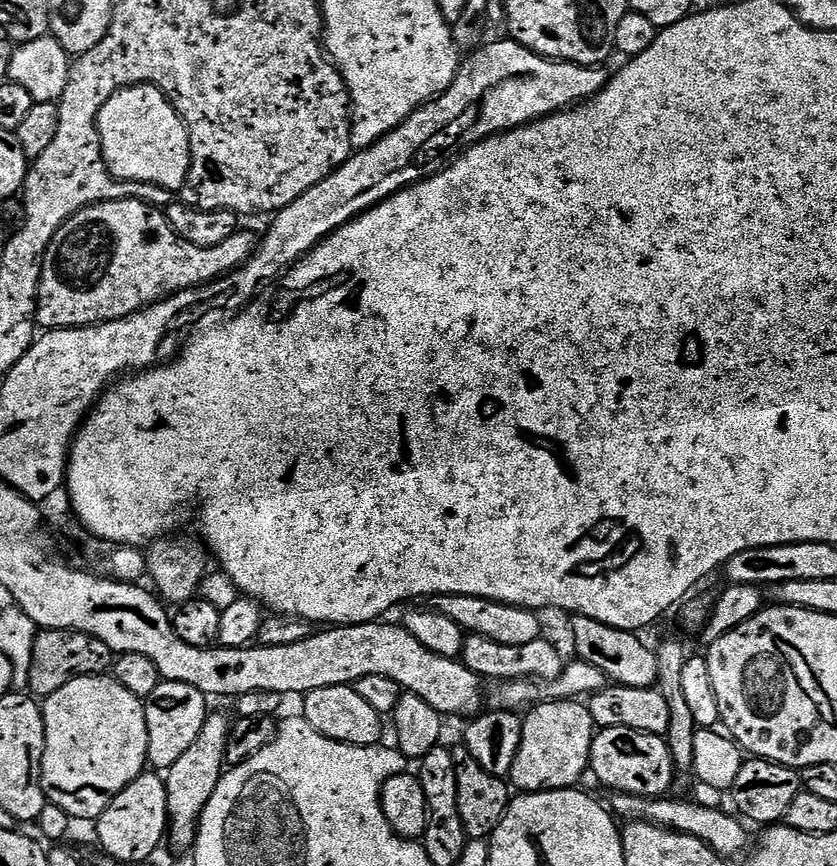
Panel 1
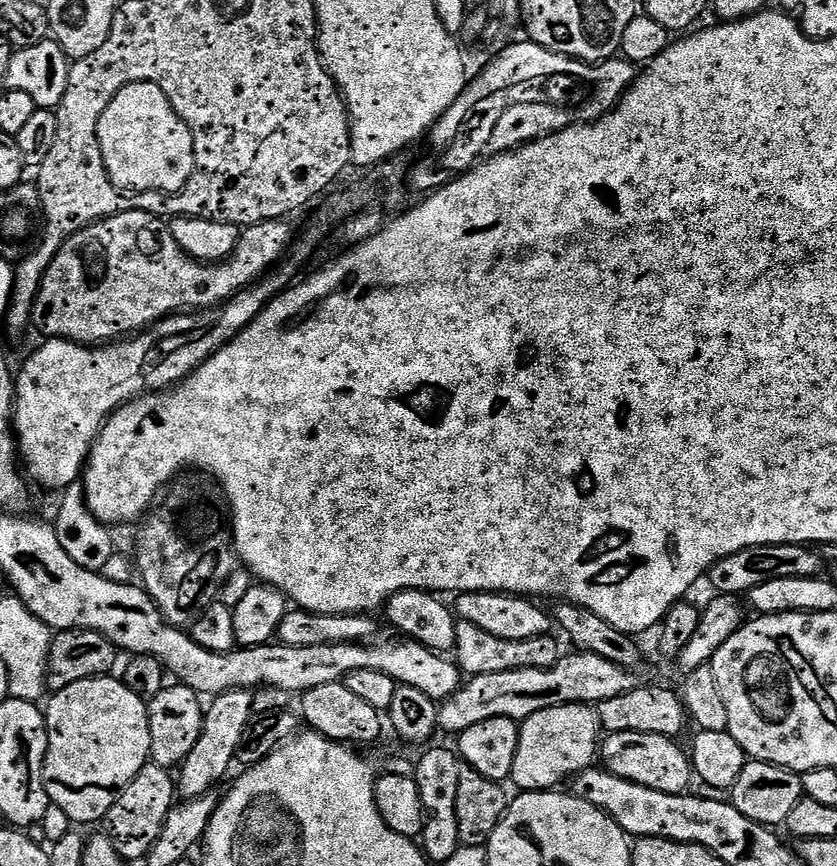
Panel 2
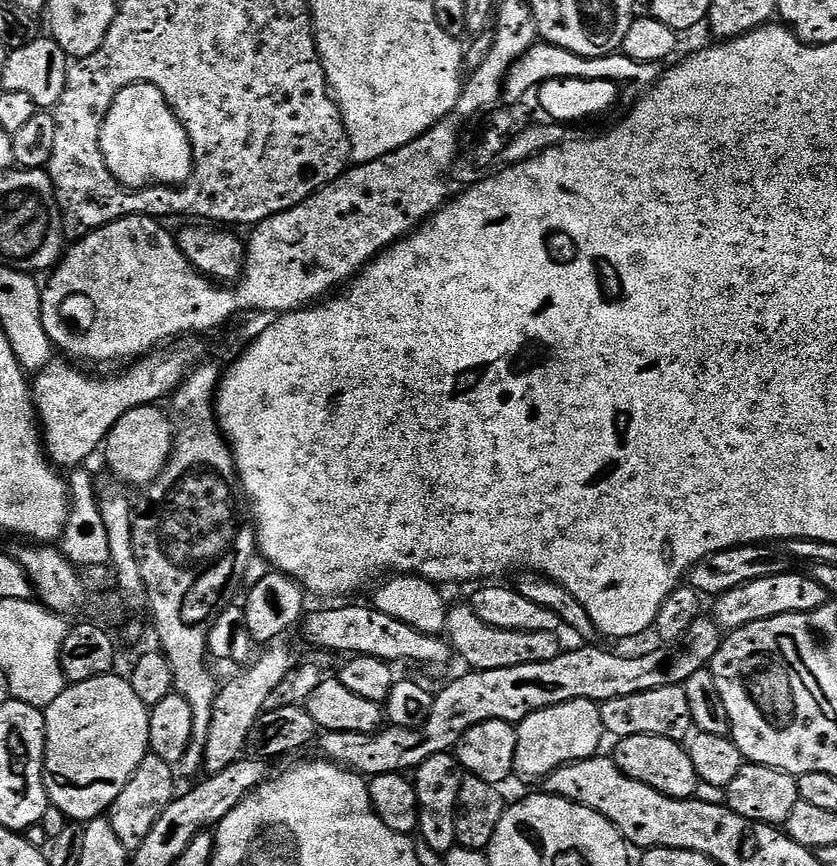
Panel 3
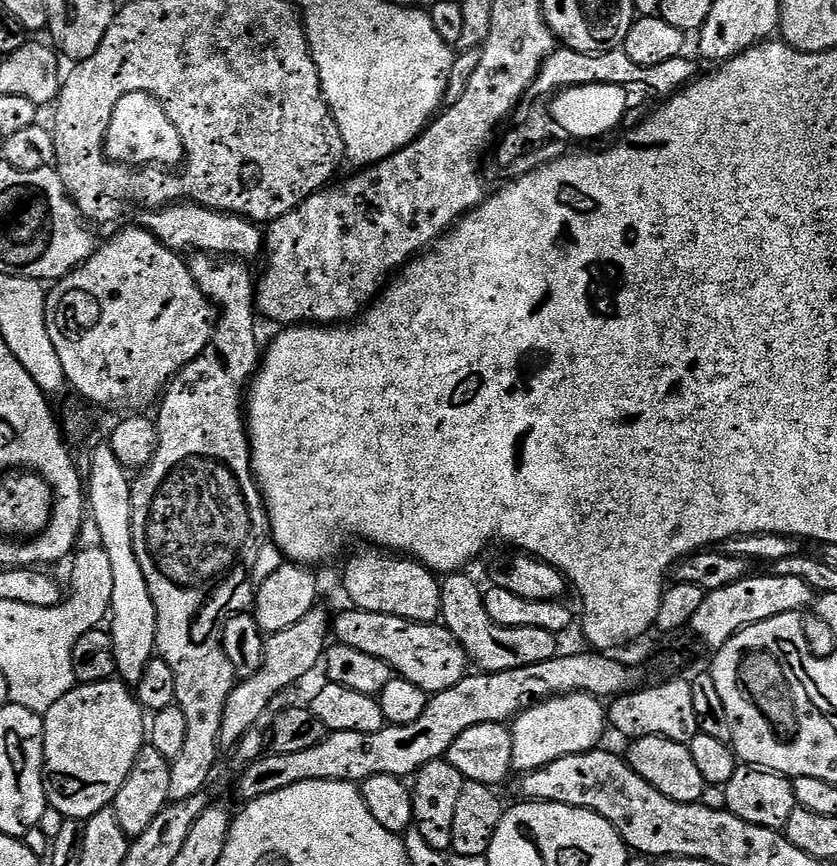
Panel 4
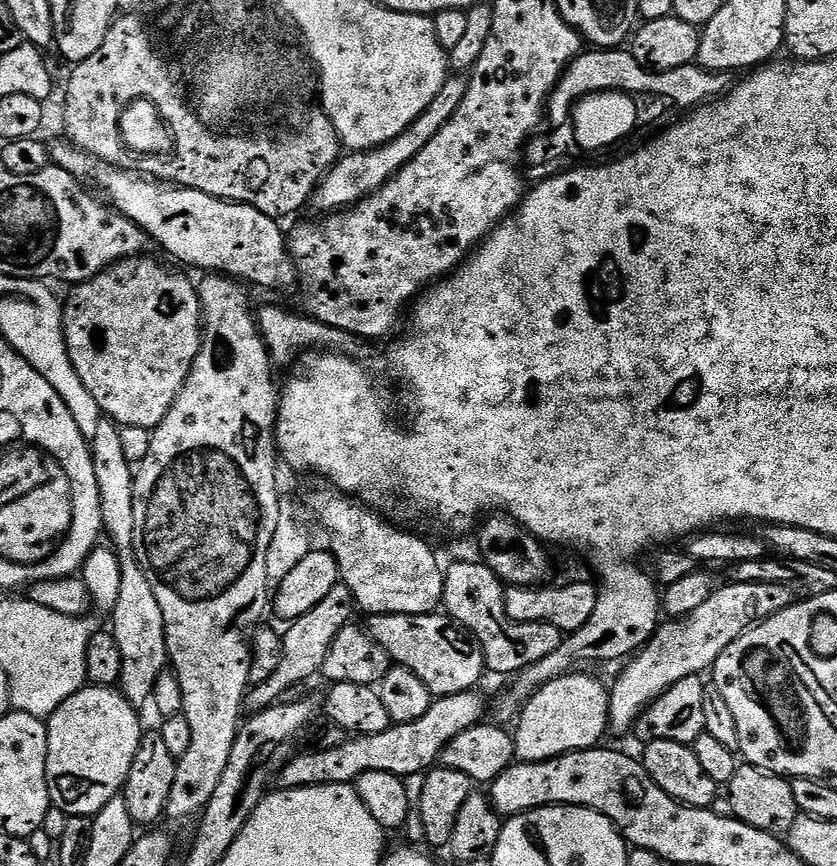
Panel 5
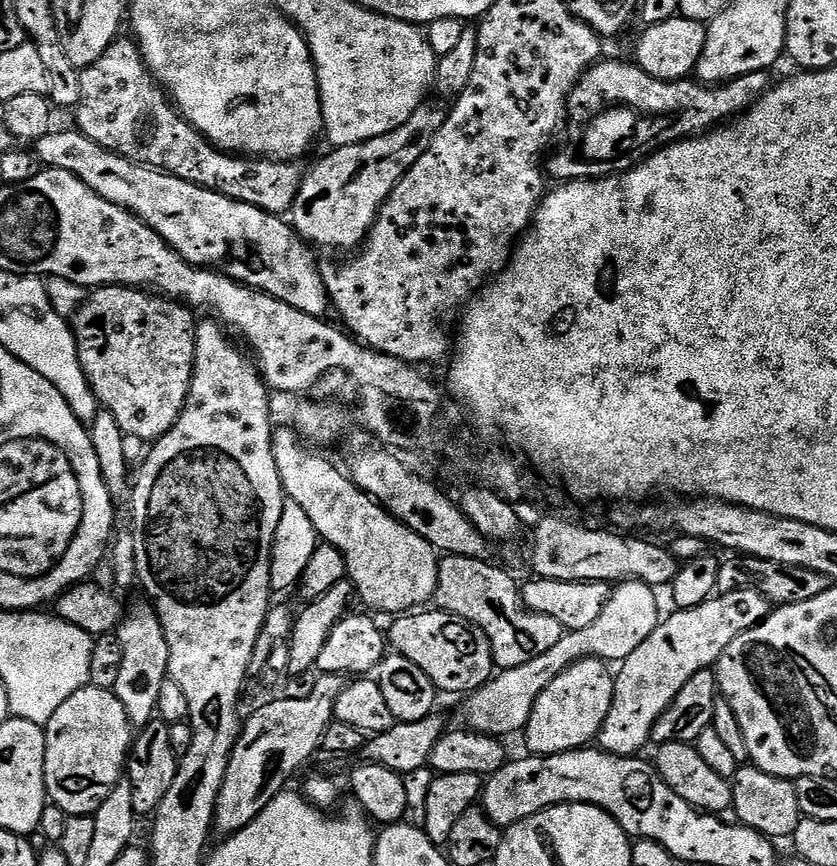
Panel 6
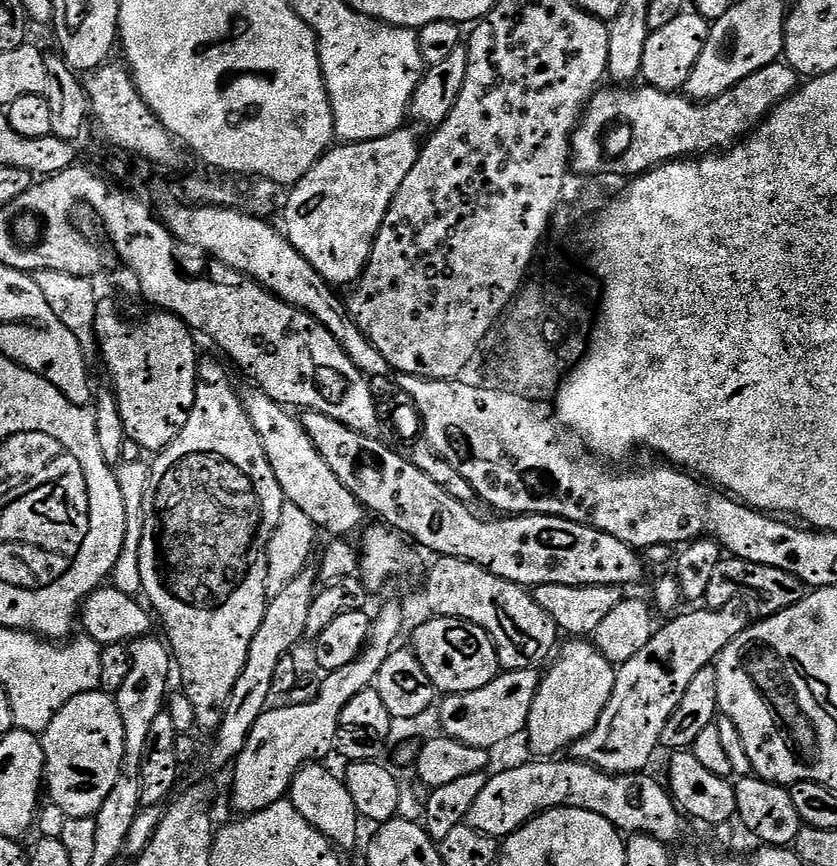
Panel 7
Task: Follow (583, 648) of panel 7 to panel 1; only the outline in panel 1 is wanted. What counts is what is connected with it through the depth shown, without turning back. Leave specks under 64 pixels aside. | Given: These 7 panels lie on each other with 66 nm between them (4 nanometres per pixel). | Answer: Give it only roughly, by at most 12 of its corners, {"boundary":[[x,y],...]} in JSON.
{"boundary":[[545,700],[523,721],[521,793],[577,787],[597,731],[587,703]]}

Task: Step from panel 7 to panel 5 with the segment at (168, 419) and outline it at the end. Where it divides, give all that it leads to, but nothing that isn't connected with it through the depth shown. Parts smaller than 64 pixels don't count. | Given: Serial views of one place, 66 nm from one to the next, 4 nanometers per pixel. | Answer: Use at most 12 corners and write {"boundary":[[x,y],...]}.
{"boundary":[[148,254],[62,304],[101,413],[157,428],[198,358],[197,285]]}

